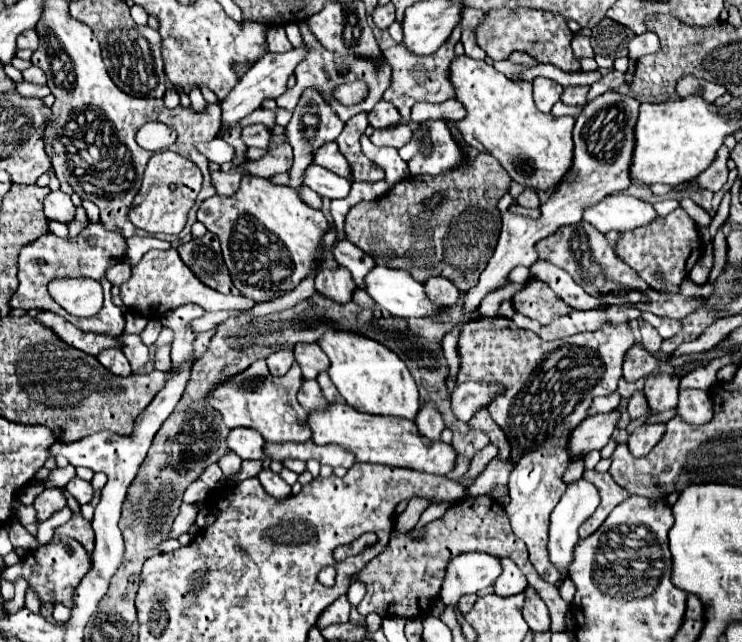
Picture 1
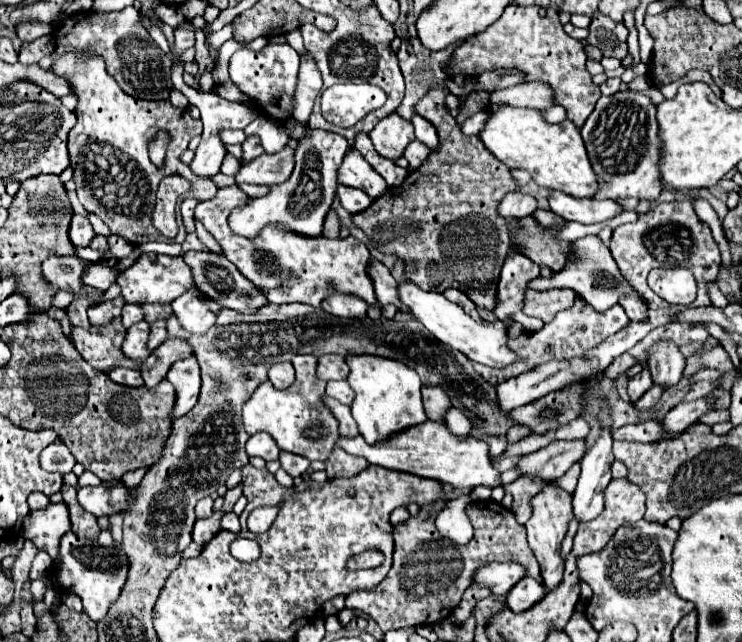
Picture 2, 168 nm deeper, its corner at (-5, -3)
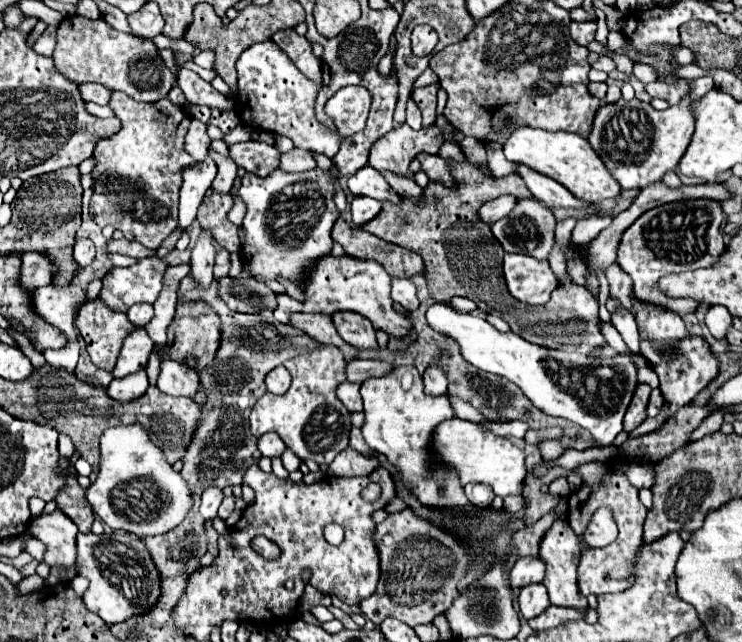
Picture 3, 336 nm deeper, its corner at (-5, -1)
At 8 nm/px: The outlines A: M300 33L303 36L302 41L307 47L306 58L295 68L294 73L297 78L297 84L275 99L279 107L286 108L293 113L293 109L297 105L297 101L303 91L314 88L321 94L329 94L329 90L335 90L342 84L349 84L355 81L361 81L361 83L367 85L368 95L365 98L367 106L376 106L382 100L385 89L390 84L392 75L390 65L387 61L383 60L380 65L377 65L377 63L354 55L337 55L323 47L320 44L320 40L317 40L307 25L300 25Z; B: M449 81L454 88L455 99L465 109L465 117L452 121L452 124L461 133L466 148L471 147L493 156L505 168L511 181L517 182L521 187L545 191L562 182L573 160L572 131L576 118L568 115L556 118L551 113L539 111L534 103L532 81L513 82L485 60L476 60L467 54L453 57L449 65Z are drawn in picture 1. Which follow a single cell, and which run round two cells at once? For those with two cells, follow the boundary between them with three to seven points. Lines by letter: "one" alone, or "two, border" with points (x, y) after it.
A: one
B: one

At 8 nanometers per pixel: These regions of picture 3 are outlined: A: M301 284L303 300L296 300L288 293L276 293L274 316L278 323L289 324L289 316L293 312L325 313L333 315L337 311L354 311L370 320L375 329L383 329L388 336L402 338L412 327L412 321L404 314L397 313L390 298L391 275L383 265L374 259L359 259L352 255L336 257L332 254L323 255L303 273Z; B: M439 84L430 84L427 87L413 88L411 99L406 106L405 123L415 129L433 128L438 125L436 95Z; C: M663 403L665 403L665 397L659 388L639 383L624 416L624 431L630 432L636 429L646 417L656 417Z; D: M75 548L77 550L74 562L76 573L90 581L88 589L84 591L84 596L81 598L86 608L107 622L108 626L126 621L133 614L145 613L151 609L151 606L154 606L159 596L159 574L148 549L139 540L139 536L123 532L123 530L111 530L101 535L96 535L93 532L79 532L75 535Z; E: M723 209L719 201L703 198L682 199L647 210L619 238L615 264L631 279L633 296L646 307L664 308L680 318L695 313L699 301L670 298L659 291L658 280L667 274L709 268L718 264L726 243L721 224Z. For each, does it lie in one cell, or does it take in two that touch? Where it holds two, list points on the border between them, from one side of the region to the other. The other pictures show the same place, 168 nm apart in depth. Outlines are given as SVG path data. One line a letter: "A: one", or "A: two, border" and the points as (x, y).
A: one
B: two, border (411, 97), (420, 111), (423, 127)
C: two, border (653, 388), (649, 392), (646, 401), (647, 416)
D: one
E: one

